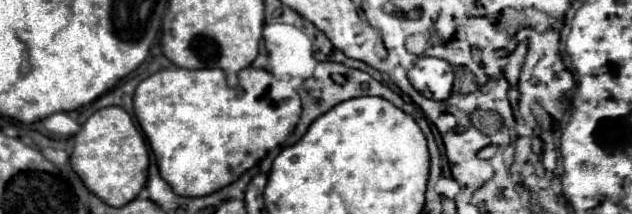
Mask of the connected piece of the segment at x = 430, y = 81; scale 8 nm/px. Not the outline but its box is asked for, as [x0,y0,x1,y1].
[408,57,454,101]

